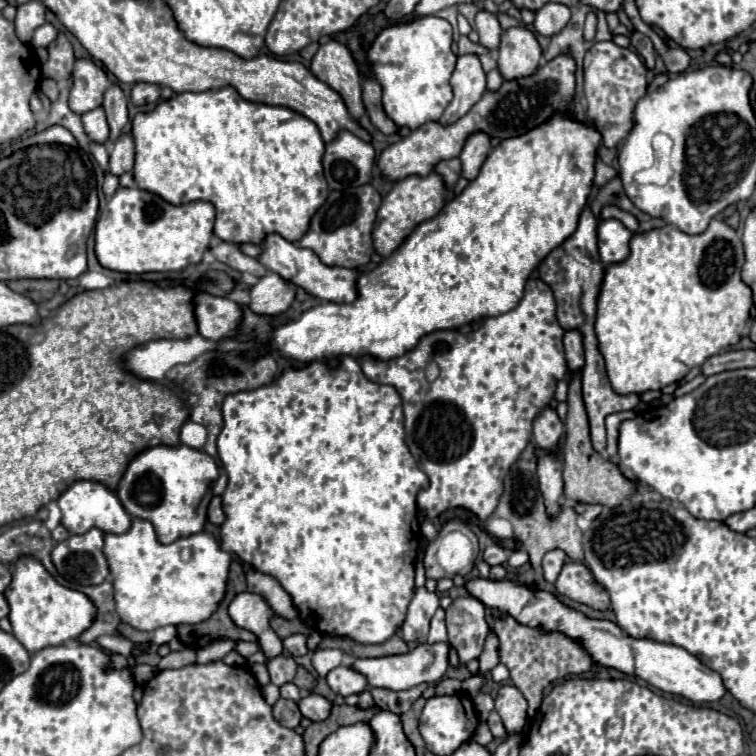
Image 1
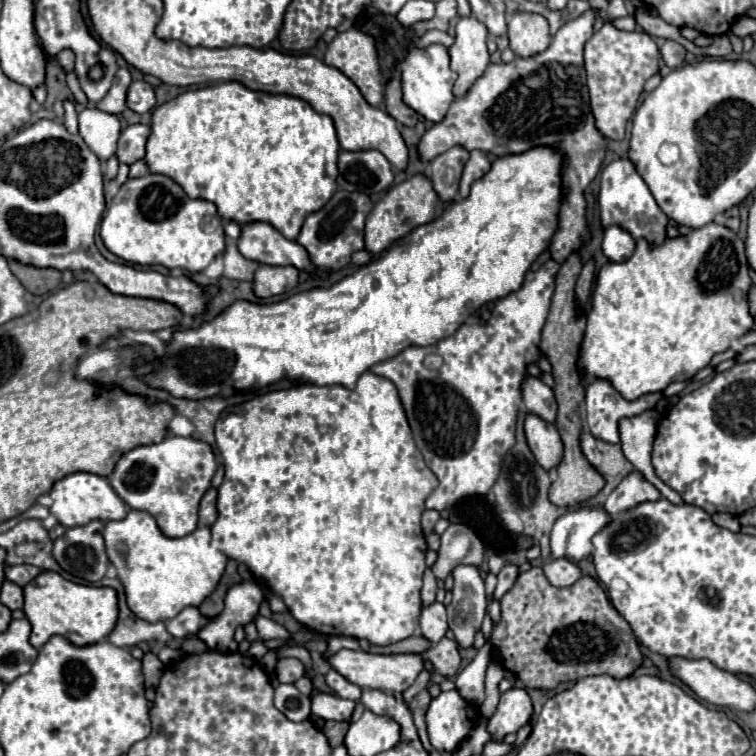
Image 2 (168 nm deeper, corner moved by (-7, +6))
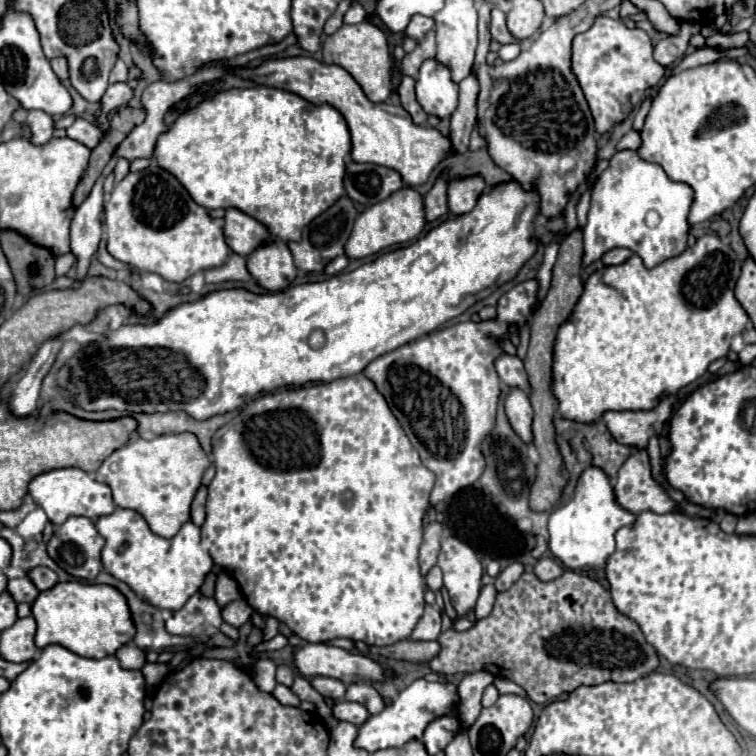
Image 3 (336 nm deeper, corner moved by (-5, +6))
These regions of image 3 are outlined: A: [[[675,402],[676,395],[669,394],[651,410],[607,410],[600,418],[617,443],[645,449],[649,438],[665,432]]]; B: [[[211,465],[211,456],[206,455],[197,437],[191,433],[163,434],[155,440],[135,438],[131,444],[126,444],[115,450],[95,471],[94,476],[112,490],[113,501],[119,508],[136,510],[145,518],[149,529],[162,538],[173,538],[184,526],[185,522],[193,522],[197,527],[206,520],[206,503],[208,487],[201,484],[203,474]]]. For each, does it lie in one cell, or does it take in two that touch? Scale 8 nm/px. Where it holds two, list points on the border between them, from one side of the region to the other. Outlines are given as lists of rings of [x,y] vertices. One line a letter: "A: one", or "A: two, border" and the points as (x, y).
A: one
B: two, border (201, 484), (197, 488), (190, 504), (191, 520)

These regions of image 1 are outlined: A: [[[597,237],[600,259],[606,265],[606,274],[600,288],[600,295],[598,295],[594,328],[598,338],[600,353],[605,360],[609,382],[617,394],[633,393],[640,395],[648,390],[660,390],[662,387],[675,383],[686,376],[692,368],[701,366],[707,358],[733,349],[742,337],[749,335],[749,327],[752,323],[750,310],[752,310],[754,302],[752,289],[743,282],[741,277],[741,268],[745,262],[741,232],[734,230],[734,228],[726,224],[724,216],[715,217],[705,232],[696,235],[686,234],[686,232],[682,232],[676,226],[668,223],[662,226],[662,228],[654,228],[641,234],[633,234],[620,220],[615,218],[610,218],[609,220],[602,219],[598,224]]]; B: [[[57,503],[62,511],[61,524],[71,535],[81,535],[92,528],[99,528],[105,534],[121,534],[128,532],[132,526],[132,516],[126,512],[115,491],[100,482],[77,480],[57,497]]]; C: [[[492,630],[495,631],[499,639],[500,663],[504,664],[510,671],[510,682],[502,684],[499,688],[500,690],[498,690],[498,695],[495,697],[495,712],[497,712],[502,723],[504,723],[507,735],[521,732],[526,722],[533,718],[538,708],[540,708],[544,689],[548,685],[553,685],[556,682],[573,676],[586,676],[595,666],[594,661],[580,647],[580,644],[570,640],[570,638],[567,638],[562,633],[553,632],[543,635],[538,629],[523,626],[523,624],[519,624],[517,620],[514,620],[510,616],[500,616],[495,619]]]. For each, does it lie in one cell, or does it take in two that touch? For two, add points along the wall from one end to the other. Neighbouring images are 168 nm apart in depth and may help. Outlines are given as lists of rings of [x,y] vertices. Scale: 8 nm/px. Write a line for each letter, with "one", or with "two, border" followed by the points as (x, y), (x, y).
A: two, border (633, 234), (629, 239), (629, 253), (627, 256), (620, 261), (609, 263), (606, 266)
B: one
C: two, border (510, 682), (519, 690), (527, 702), (526, 716), (528, 719)

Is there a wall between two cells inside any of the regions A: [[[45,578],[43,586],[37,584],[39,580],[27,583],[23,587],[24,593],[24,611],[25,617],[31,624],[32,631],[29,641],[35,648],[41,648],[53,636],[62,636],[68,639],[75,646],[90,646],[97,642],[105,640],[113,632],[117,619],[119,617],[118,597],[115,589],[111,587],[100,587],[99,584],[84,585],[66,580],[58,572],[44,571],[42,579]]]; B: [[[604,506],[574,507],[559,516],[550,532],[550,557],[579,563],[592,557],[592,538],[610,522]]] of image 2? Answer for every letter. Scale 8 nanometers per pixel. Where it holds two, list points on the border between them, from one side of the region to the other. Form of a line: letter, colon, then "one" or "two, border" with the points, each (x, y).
A: one
B: one

